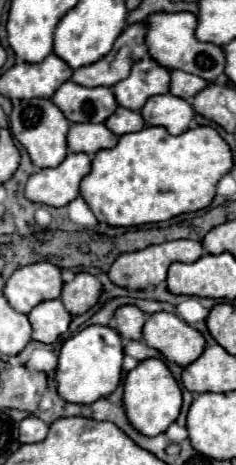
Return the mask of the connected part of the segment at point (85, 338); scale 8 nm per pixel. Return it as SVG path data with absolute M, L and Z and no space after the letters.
M90 325L82 329L62 345L58 355L56 381L60 397L78 405L90 405L102 397L108 397L116 391L116 387L122 381L122 359L122 339L112 327Z

